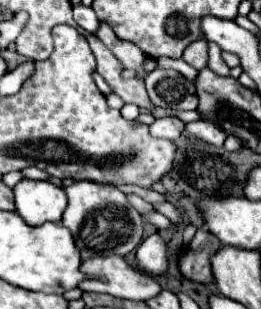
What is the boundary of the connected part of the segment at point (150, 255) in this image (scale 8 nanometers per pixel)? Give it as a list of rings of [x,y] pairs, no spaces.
[[[150,234],[136,250],[136,268],[152,276],[168,272],[168,244],[160,234]]]

